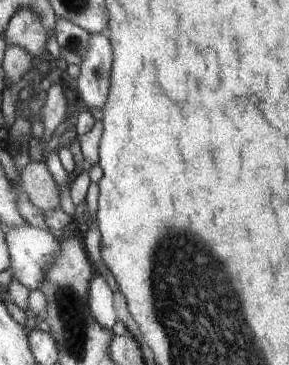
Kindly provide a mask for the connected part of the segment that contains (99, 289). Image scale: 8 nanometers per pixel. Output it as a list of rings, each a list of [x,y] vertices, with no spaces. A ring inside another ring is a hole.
[[[96,274],[96,278],[91,279],[88,305],[94,321],[108,331],[112,331],[113,326],[118,321],[114,305],[114,294],[108,287],[108,282],[100,274]]]

